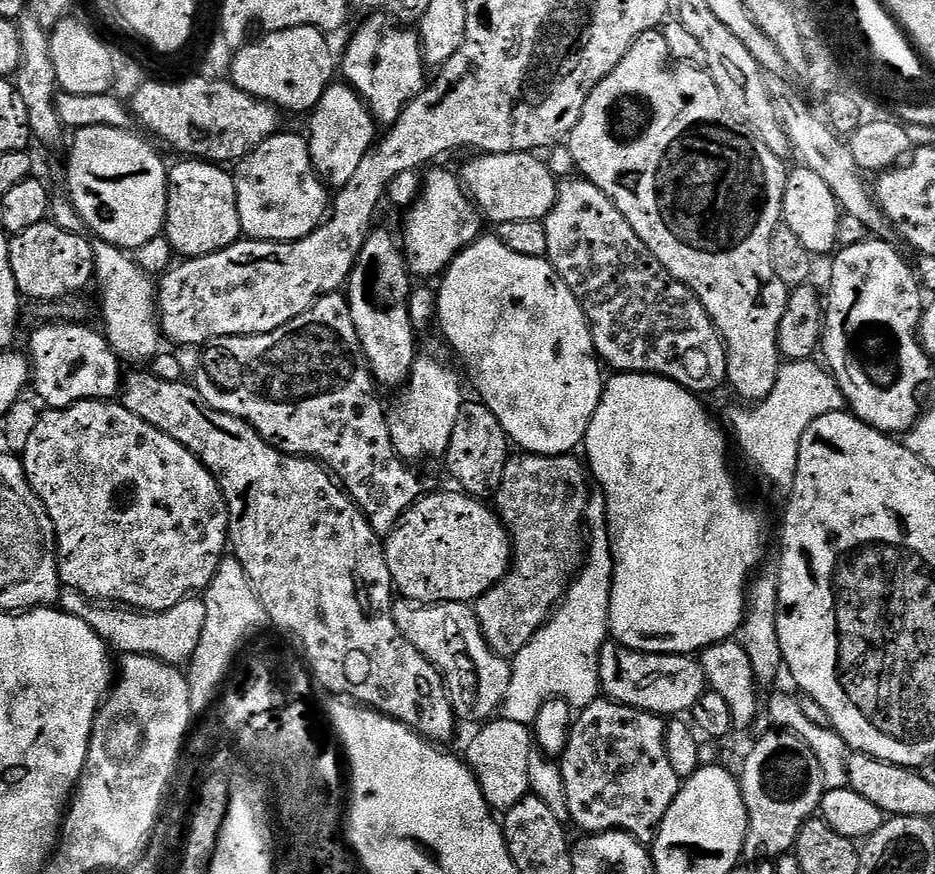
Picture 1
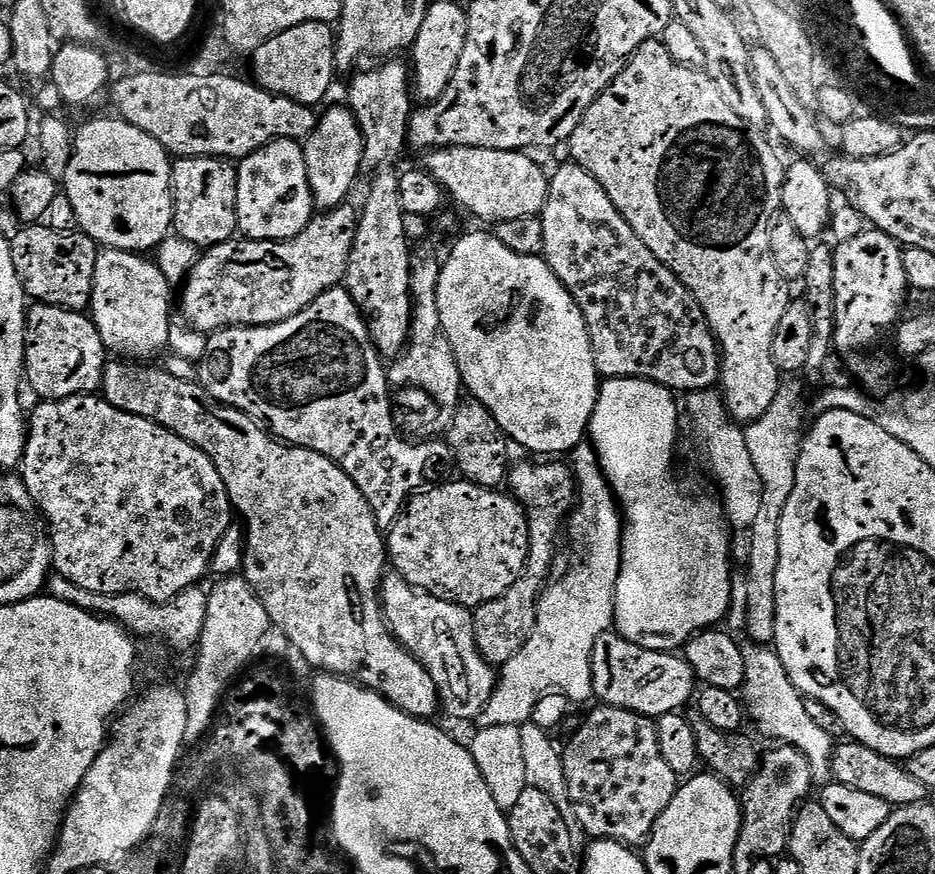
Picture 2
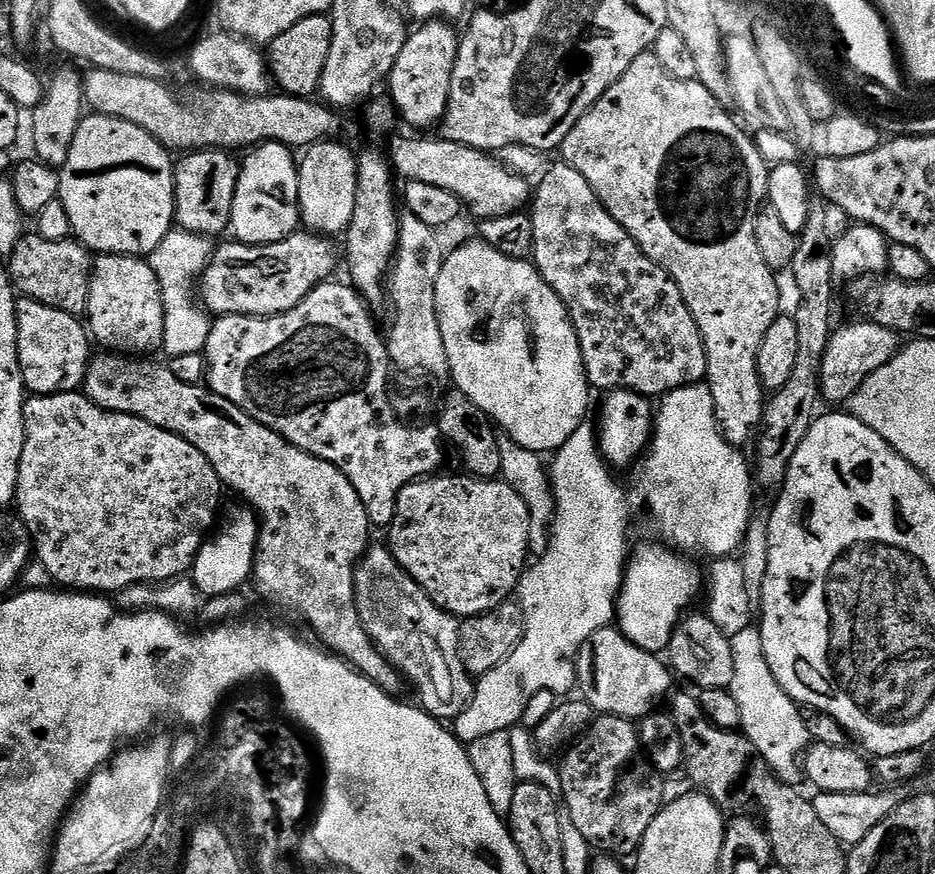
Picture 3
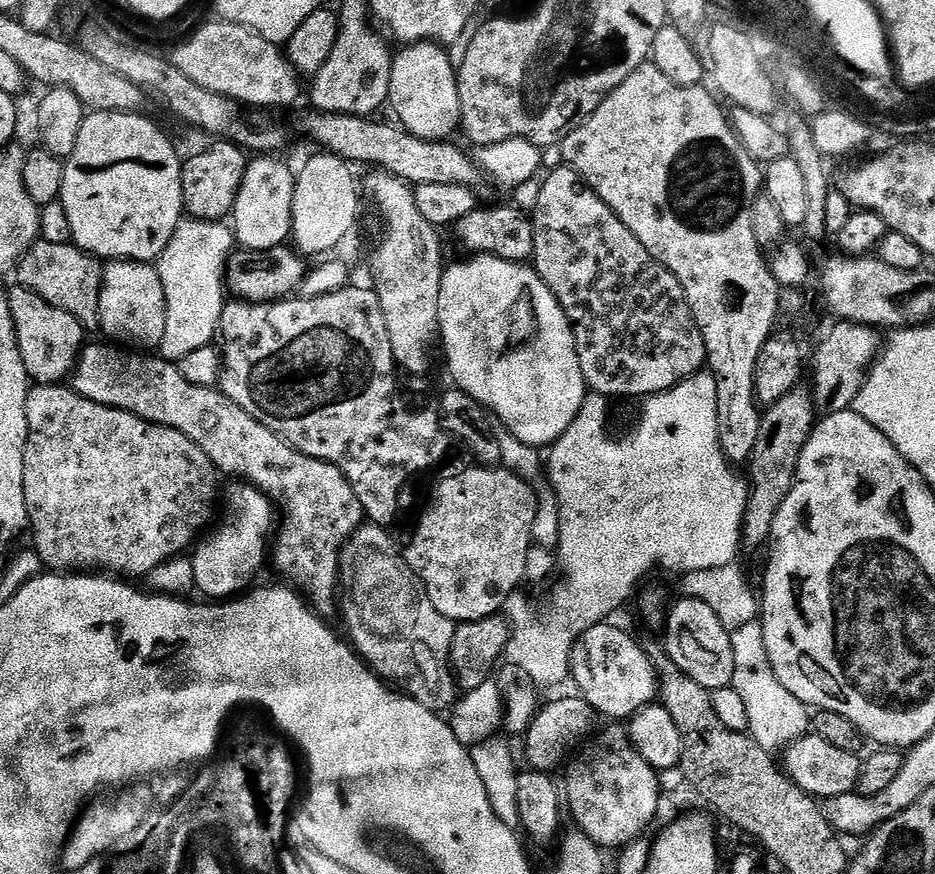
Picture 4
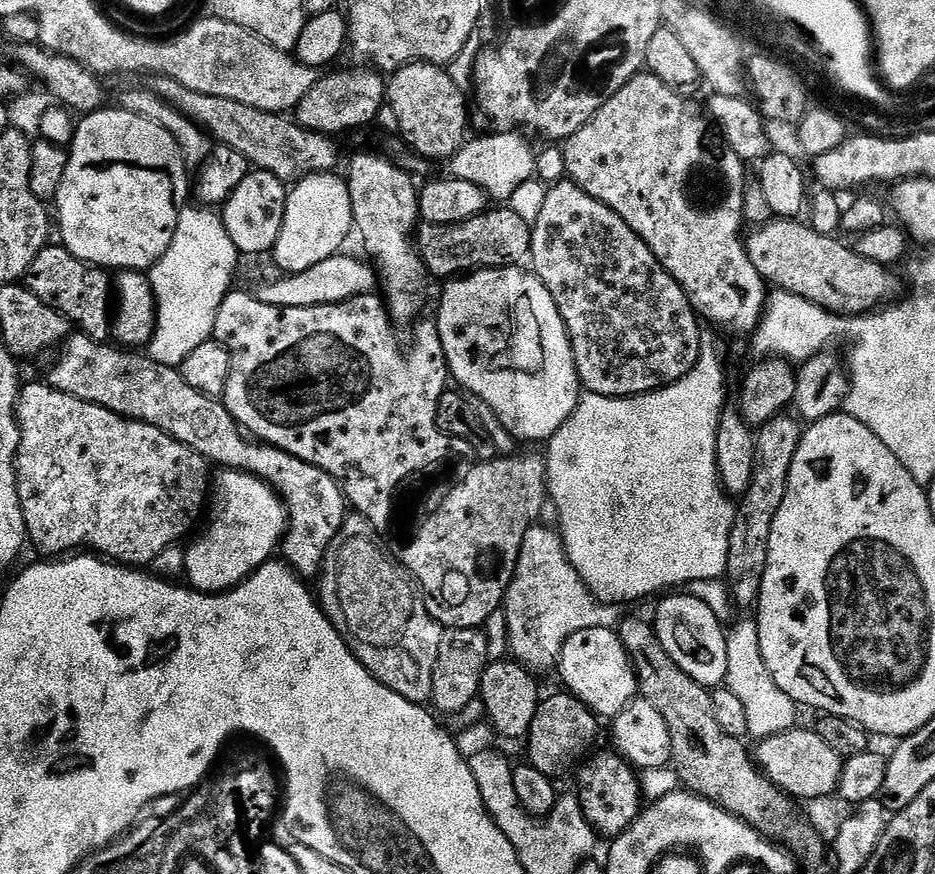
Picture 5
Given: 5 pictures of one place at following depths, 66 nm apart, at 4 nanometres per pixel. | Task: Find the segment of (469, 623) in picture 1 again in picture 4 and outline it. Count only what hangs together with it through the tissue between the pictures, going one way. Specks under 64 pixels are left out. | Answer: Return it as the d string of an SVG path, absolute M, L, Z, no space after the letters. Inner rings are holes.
M368 522L344 544L338 612L344 615L347 639L377 676L388 682L397 680L407 695L424 698L428 688L448 692L454 688L450 657L457 625L434 610L424 584L410 570L401 545L392 541L388 531L387 527ZM388 572L396 572L396 576L388 576Z

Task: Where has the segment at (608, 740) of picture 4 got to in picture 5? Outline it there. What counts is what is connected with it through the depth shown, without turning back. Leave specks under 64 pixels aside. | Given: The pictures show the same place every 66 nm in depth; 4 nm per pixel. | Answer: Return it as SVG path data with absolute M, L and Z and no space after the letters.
M607 751L598 753L593 760L588 758L583 761L578 799L586 818L592 823L592 829L601 837L615 838L621 836L637 820L645 807L646 797L637 769L621 758L619 752Z

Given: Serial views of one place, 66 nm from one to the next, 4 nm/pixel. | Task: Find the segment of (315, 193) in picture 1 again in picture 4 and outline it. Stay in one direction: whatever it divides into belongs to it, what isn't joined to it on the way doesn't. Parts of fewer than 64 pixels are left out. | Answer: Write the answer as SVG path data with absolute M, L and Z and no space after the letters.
M260 154L249 163L232 207L230 227L234 240L241 249L249 252L268 252L281 247L292 235L292 211L296 176L272 154Z

